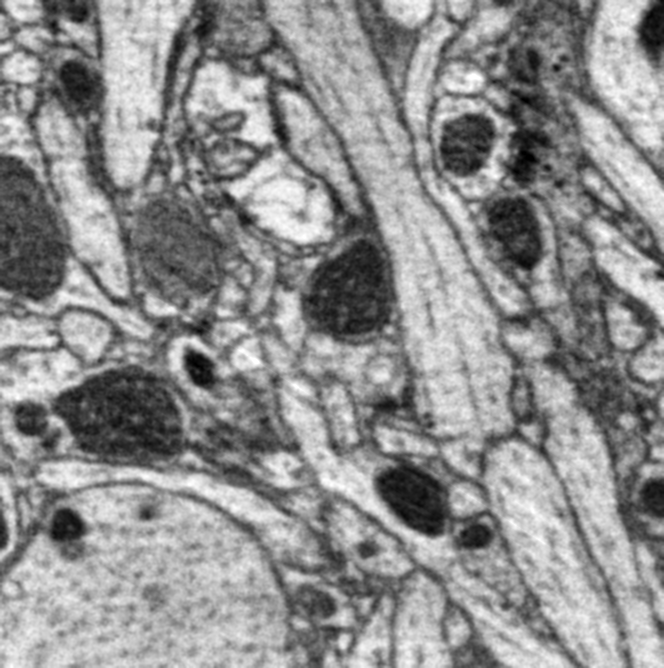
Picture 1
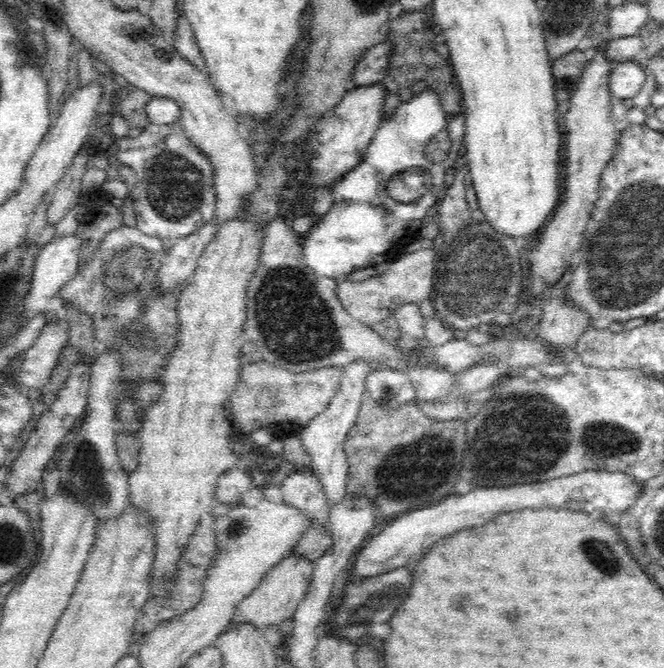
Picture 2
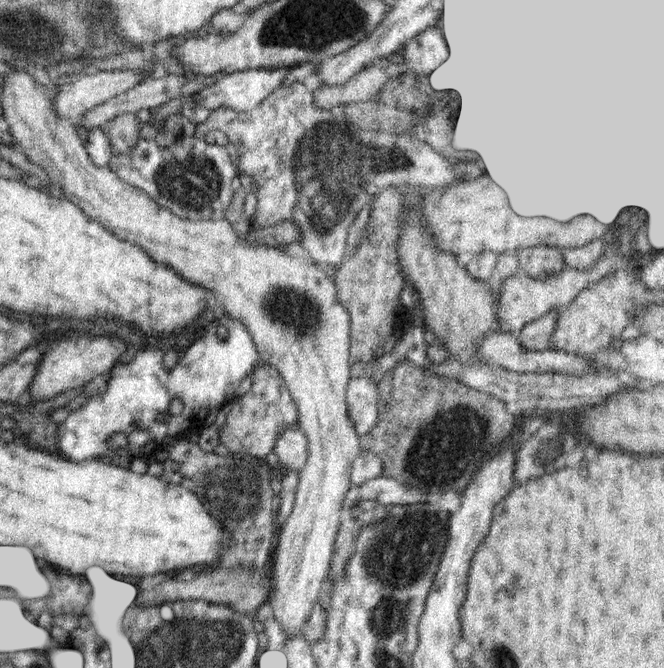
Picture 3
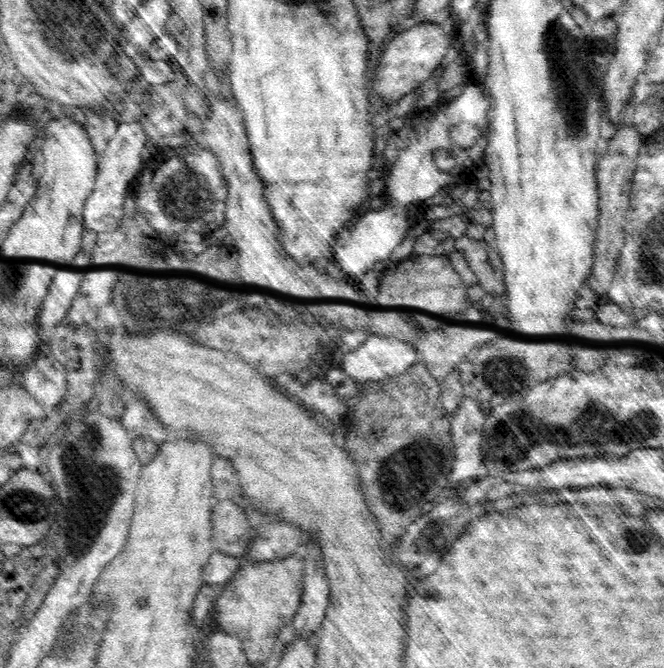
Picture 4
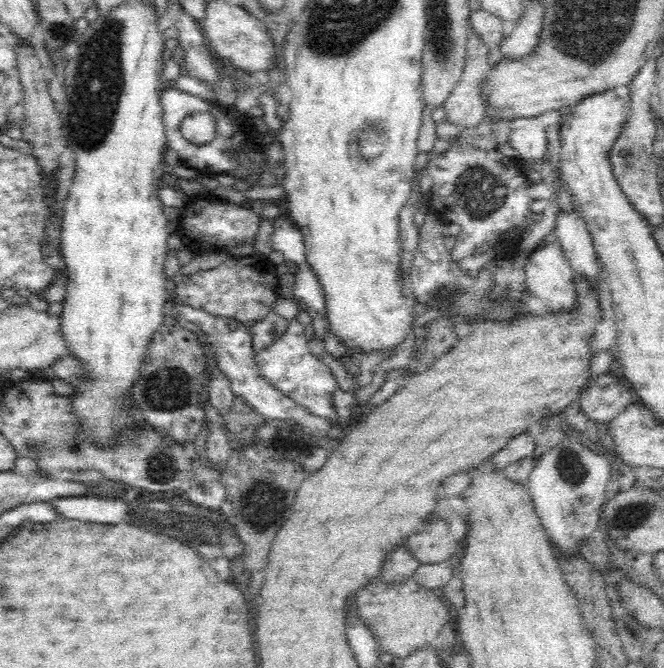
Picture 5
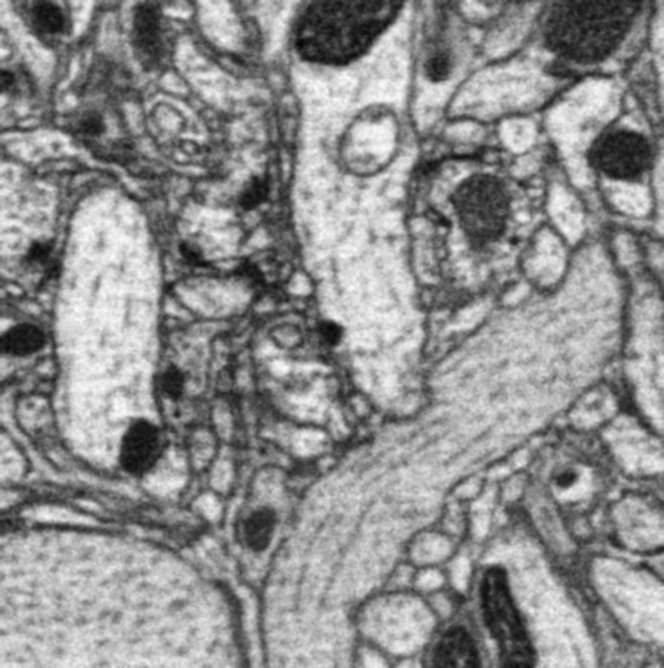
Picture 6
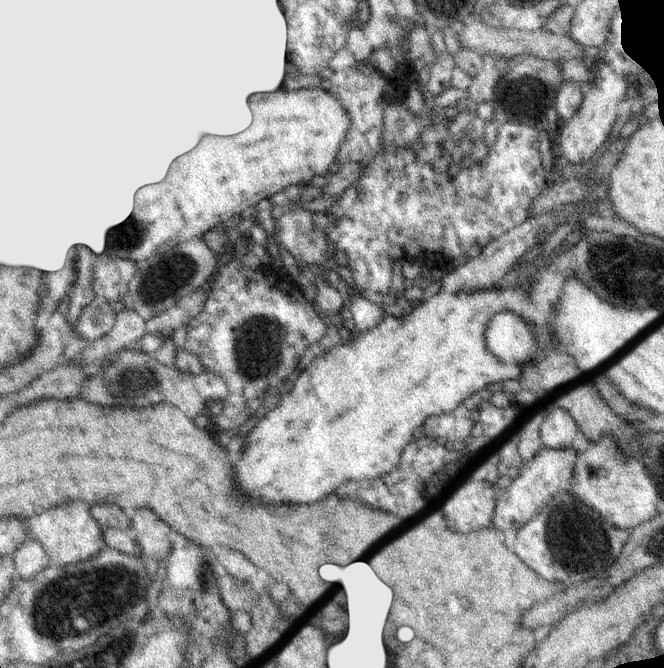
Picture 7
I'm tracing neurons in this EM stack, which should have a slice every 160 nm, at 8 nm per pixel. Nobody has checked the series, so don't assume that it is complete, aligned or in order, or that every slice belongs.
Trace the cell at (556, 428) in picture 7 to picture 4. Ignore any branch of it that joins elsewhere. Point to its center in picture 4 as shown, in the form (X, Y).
(117, 170)

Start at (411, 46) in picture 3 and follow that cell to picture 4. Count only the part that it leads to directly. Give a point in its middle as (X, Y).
(46, 381)

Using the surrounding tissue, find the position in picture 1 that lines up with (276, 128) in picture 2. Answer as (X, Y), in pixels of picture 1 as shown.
(363, 99)

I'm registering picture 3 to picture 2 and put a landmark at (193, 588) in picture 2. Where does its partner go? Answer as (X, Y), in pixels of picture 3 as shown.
(574, 245)

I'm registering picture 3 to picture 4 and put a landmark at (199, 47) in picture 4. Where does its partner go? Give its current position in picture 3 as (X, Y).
(62, 170)

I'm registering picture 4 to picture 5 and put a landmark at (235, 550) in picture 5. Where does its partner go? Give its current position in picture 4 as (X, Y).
(429, 543)

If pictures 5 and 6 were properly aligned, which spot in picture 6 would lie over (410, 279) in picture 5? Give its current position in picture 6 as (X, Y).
(410, 279)

